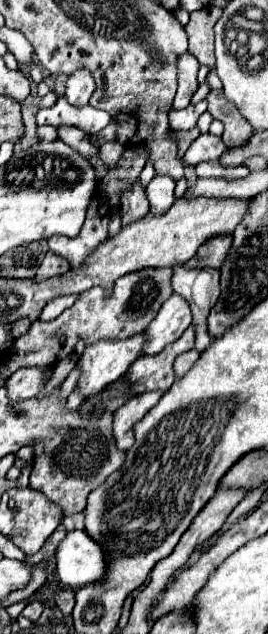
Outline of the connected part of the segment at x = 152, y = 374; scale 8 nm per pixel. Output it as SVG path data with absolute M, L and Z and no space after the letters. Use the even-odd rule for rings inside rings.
M191 324L181 338L165 346L159 354L141 356L127 370L133 392L143 394L149 390L167 390L173 384L173 362L179 354L195 348L195 326Z

